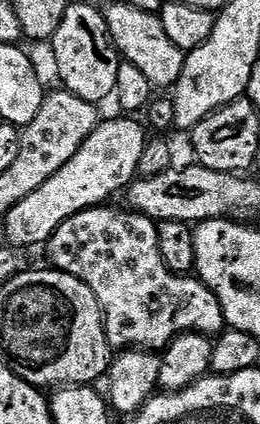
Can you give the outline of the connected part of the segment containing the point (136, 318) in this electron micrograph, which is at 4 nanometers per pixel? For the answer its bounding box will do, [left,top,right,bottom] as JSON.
[47,206,226,353]

